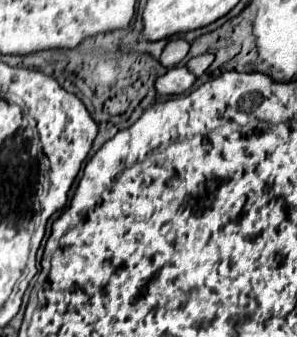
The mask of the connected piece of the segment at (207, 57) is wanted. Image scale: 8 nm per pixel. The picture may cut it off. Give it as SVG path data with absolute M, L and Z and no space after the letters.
M205 53L200 56L195 56L195 58L191 58L191 60L187 62L187 68L189 68L195 76L201 76L201 74L209 68L211 62L213 62L213 54Z

